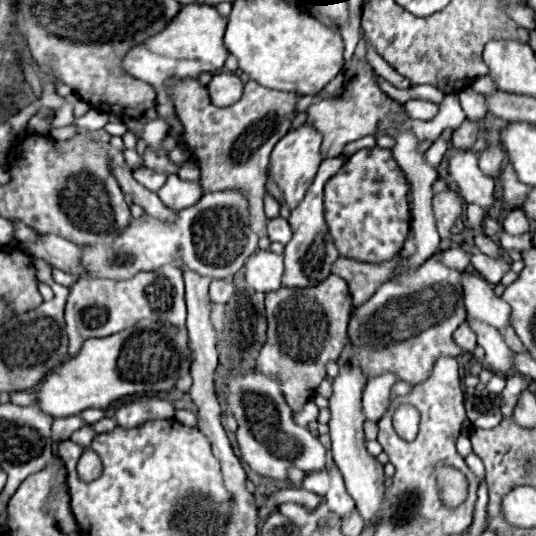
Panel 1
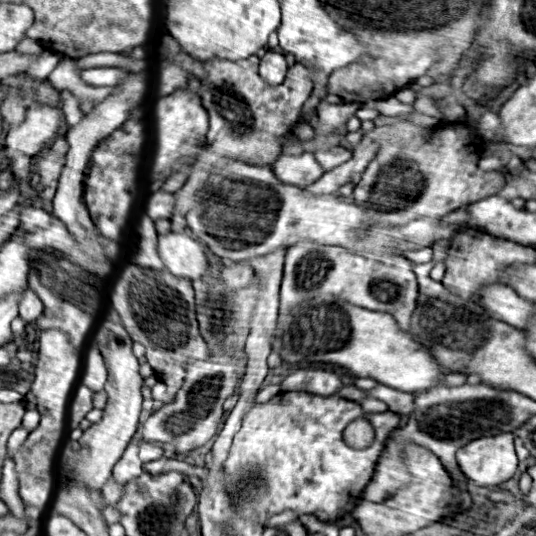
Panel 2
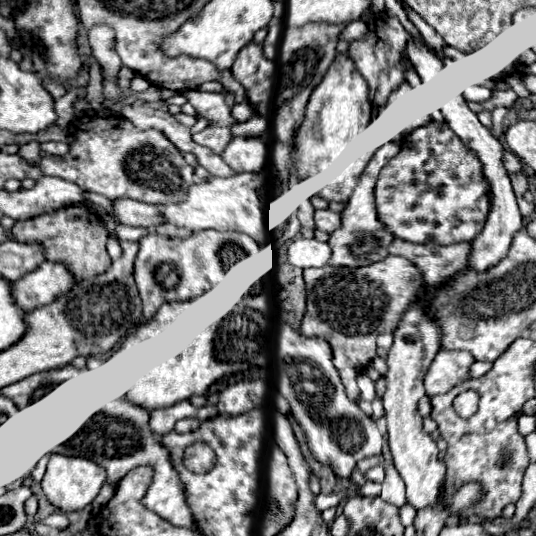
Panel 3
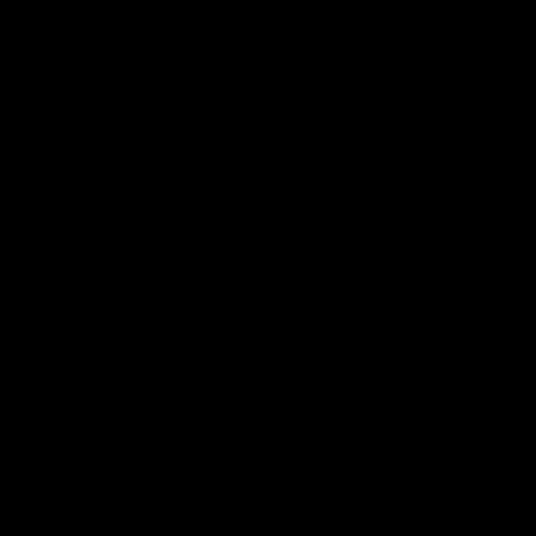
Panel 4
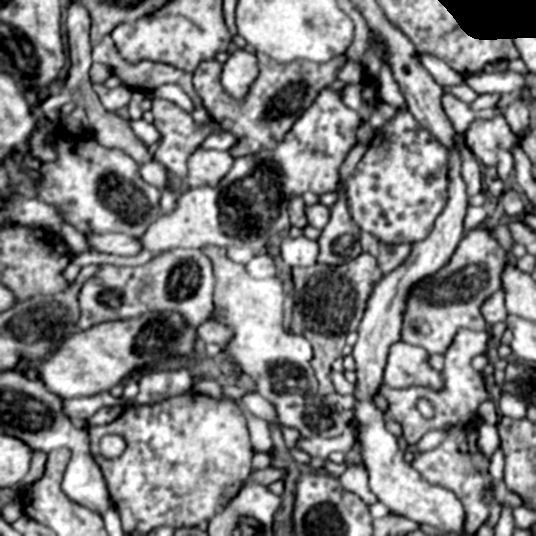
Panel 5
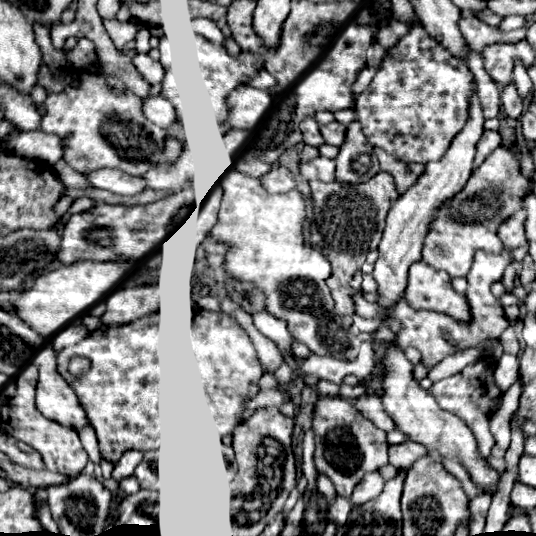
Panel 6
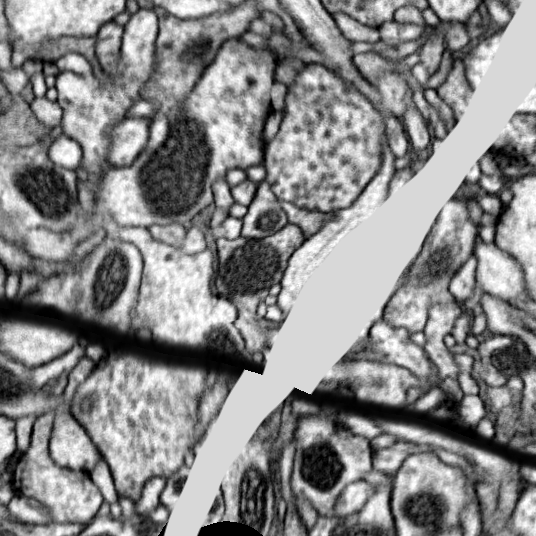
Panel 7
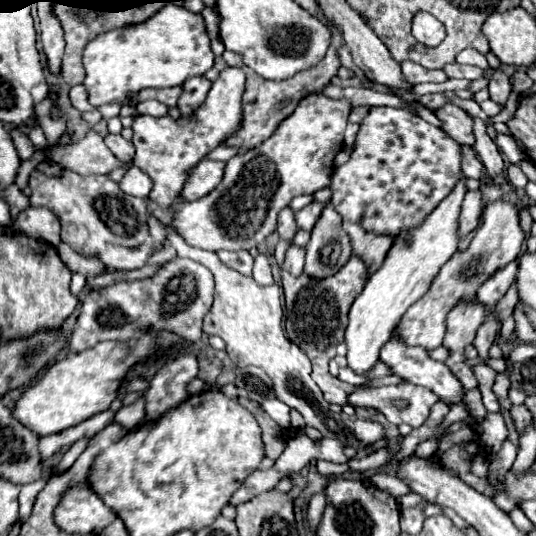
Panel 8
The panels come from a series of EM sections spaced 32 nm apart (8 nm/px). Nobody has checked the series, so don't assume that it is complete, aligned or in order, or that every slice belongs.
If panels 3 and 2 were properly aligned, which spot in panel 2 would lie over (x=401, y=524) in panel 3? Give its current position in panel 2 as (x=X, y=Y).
(x=117, y=504)

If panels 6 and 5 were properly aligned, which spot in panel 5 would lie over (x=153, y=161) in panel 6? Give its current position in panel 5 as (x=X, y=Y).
(x=151, y=223)

